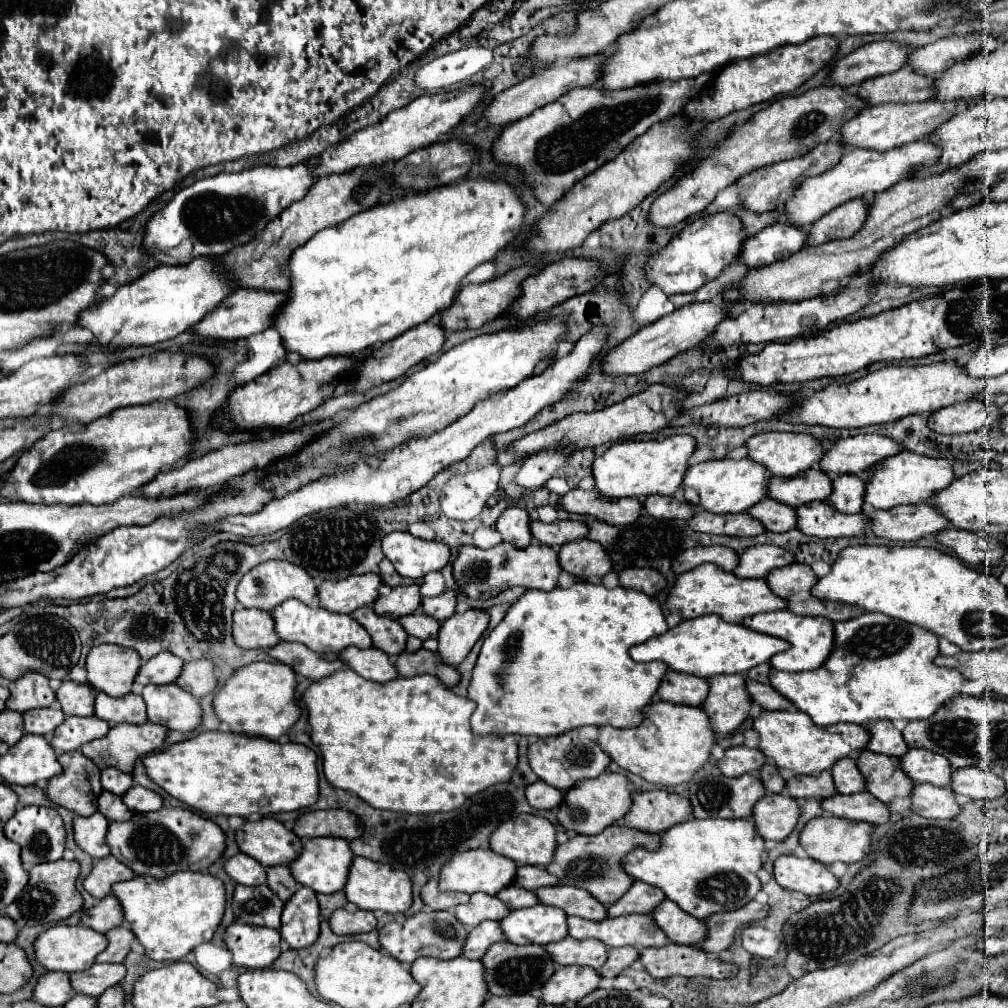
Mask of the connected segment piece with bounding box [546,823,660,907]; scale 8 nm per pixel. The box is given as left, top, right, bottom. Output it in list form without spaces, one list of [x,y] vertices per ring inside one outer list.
[[[616,823],[616,825],[606,827],[598,835],[574,835],[568,843],[558,845],[556,857],[546,867],[546,871],[556,875],[564,885],[584,887],[608,907],[608,905],[614,905],[620,899],[620,895],[624,895],[634,883],[634,879],[624,871],[622,861],[636,847],[660,849],[660,835],[644,833],[640,829],[632,829],[632,827]]]

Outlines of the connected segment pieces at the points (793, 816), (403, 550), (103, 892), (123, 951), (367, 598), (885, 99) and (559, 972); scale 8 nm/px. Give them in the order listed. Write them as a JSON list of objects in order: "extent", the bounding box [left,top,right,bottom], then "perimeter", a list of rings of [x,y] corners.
[{"extent":[752,793,800,841],"perimeter":[[[766,793],[752,811],[756,831],[772,841],[784,841],[794,831],[798,817],[800,805],[786,793]]]},{"extent":[382,531,450,579],"perimeter":[[[408,531],[388,533],[382,541],[384,555],[402,577],[420,579],[430,571],[440,571],[450,561],[450,547],[436,539],[420,539]]]},{"extent":[84,855,136,899],"perimeter":[[[108,855],[94,865],[92,873],[84,881],[84,889],[90,895],[94,895],[96,899],[100,899],[100,897],[106,897],[112,893],[114,883],[134,879],[134,877],[136,877],[136,873],[128,865],[124,865],[122,861],[118,861],[112,855]]]},{"extent":[96,927,136,963],"perimeter":[[[114,927],[106,933],[106,937],[108,937],[108,947],[104,949],[104,953],[100,953],[100,957],[96,957],[96,961],[122,963],[130,953],[130,945],[136,939],[136,935],[128,927]]]},{"extent":[318,573,382,613],"perimeter":[[[376,573],[350,575],[346,579],[330,579],[318,587],[320,605],[336,613],[354,613],[360,607],[372,605],[378,599],[382,577]]]},{"extent":[856,65,932,105],"perimeter":[[[906,65],[900,71],[866,79],[856,95],[868,105],[916,103],[932,99],[932,77],[916,77]]]},{"extent":[542,965,602,1005],"perimeter":[[[566,965],[558,967],[542,989],[544,1005],[562,1005],[566,1001],[580,1001],[594,989],[598,989],[602,975],[592,967]]]}]

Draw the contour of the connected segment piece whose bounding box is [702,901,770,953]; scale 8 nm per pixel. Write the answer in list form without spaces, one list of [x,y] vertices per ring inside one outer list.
[[[750,901],[748,905],[736,909],[736,911],[724,911],[708,917],[708,939],[702,943],[702,949],[706,953],[720,953],[728,949],[734,943],[734,935],[740,927],[760,921],[768,915],[770,907],[760,905],[758,901]]]

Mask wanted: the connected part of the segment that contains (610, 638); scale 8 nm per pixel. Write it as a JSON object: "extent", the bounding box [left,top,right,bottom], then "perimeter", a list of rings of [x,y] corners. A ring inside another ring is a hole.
{"extent":[468,581,668,737],"perimeter":[[[576,581],[572,587],[556,587],[550,593],[540,589],[526,591],[482,643],[472,685],[468,687],[468,697],[476,701],[476,711],[470,717],[472,731],[478,735],[512,733],[548,737],[584,725],[640,725],[668,667],[662,661],[636,663],[628,651],[666,631],[668,623],[660,603],[636,589],[608,589],[604,583]]]}

